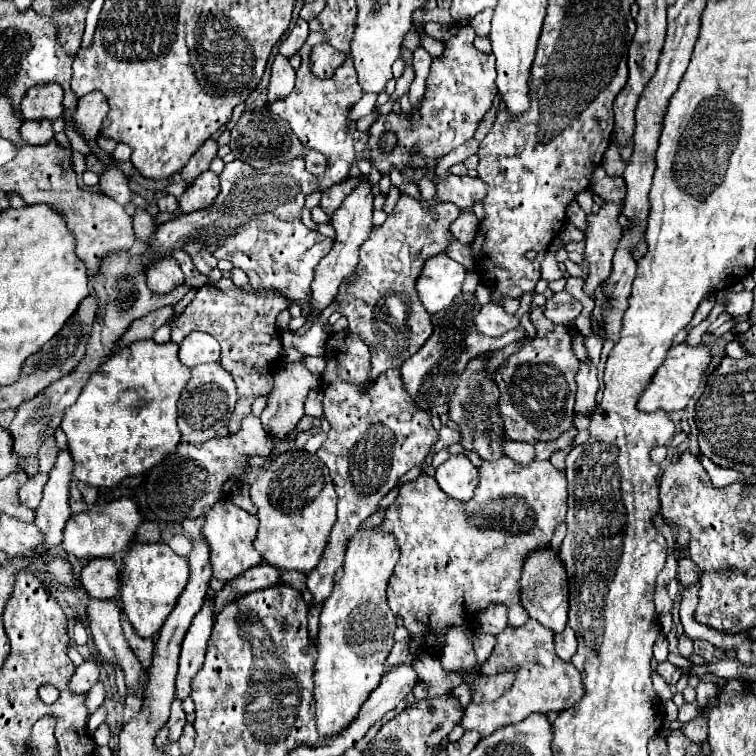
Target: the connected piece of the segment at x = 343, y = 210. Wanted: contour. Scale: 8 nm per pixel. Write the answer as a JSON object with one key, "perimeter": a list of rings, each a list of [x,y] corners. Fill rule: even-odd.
{"perimeter":[[[364,180],[362,184],[358,184],[354,188],[354,192],[350,192],[346,196],[342,206],[332,216],[332,226],[336,230],[336,242],[334,242],[332,250],[324,256],[324,260],[320,260],[320,264],[316,266],[316,276],[312,280],[312,300],[308,302],[310,312],[306,318],[320,314],[326,306],[330,306],[338,294],[340,284],[356,270],[358,248],[360,248],[360,244],[364,244],[364,240],[370,236],[370,230],[372,230],[372,200],[374,200],[372,184],[368,180]]]}

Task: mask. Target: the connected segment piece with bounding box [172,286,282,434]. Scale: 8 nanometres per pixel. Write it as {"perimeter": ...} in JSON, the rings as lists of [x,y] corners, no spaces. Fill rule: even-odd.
{"perimeter":[[[202,286],[198,288],[196,298],[186,306],[184,314],[172,324],[172,342],[176,344],[180,344],[180,340],[184,340],[194,330],[208,332],[220,342],[220,364],[232,374],[238,388],[234,416],[232,422],[228,422],[228,430],[232,434],[240,430],[240,420],[252,412],[252,402],[260,396],[268,396],[272,390],[272,374],[282,352],[282,340],[276,330],[276,316],[280,314],[280,310],[282,306],[278,304],[276,294],[246,294],[238,290],[218,290],[214,286]]]}

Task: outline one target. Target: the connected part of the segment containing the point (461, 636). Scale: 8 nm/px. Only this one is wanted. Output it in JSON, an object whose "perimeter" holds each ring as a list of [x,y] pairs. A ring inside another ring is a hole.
{"perimeter":[[[454,626],[448,630],[444,654],[440,656],[440,662],[444,664],[444,670],[454,672],[458,668],[468,668],[468,670],[478,670],[478,658],[472,650],[472,636],[466,634],[462,626]]]}

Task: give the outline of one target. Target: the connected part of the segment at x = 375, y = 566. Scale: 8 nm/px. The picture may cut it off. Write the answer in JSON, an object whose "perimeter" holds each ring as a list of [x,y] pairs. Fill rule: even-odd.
{"perimeter":[[[374,528],[358,530],[346,548],[344,574],[322,604],[316,644],[318,660],[314,668],[316,716],[322,738],[340,734],[380,684],[396,630],[396,618],[386,604],[386,586],[398,556],[398,544],[390,534],[376,532]]]}

